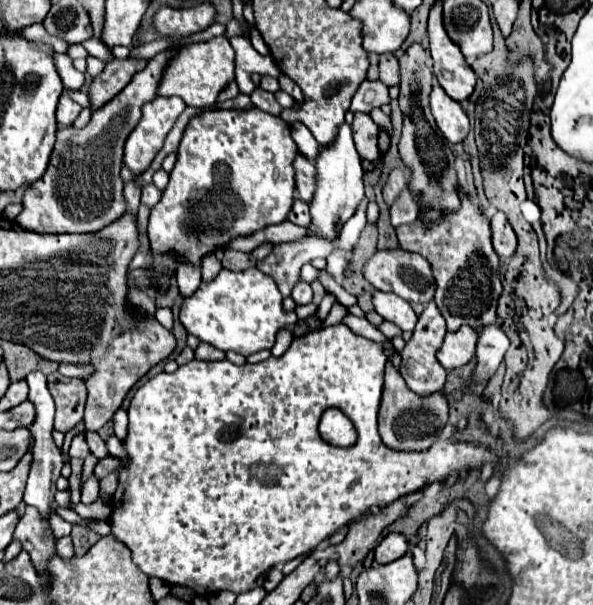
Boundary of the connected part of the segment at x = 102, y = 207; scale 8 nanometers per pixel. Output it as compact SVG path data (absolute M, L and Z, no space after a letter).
M175 48L149 60L147 68L137 72L133 80L117 94L117 98L93 110L93 116L85 128L69 126L57 130L57 142L47 172L37 182L29 184L23 194L23 210L17 216L17 224L21 228L37 234L53 234L53 208L89 208L87 216L79 220L83 222L79 224L79 230L97 232L109 222L115 222L127 210L123 198L123 180L119 174L123 164L123 146L141 118L141 106L157 96L161 74L173 52Z

